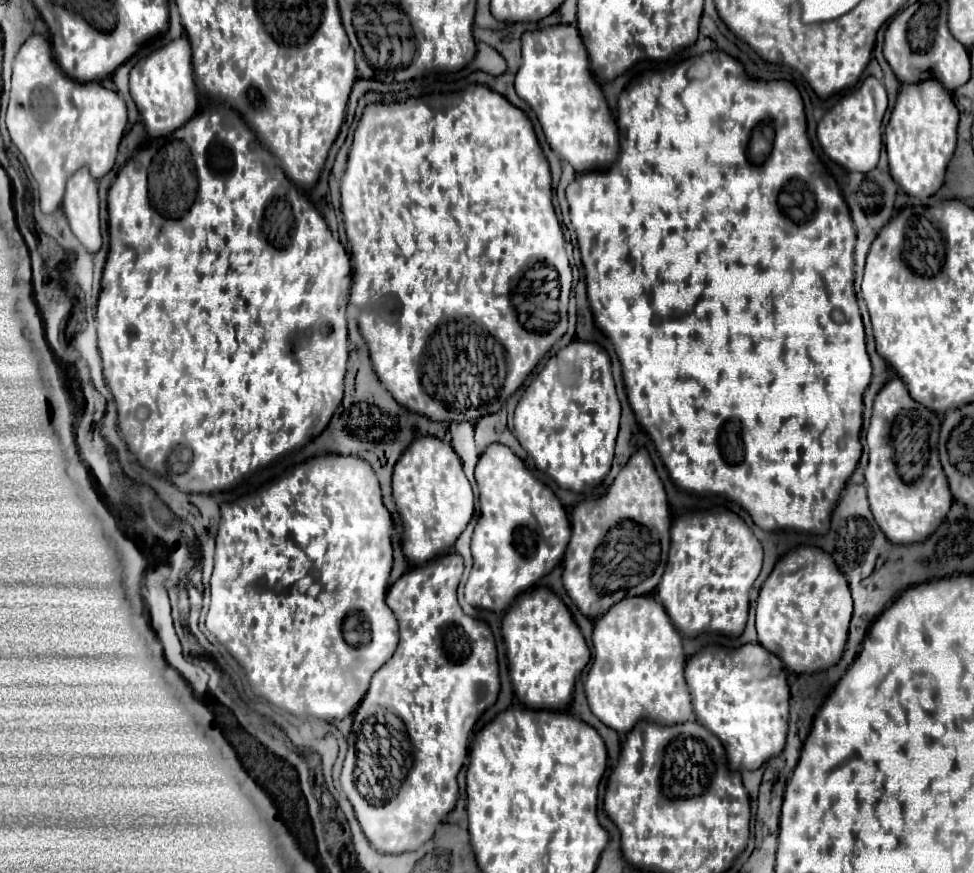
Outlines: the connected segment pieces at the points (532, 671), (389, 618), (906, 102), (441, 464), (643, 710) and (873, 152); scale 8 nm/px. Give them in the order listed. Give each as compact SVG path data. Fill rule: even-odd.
M546 588L528 590L506 610L502 636L516 698L528 708L564 710L572 700L576 676L590 660L586 640L568 608Z
M324 454L316 456L296 468L292 468L288 474L284 474L280 480L272 482L255 494L249 494L237 499L234 504L222 504L222 520L216 536L216 556L214 556L214 572L210 580L212 590L212 602L206 616L206 628L218 638L218 642L234 656L234 660L244 668L248 684L252 686L254 694L268 700L270 704L294 714L294 716L312 716L318 720L342 720L348 714L352 714L360 700L364 698L372 674L386 664L386 660L394 654L398 646L398 622L392 614L392 610L386 606L386 590L388 590L388 576L392 570L392 518L390 512L382 504L380 484L370 468L362 458L356 456L338 456L338 454ZM346 612L364 612L374 636L370 644L350 648L342 636L342 620Z
M934 78L902 86L890 122L884 132L884 144L888 152L890 176L894 182L914 198L934 196L944 184L946 166L956 148L958 110L950 94Z
M434 436L416 438L414 444L410 444L410 448L402 454L392 474L392 496L402 520L402 552L416 566L426 564L436 556L444 556L452 552L454 542L458 540L458 536L464 532L466 524L474 516L474 494L462 470L462 460L458 458L458 454L448 442L442 442L440 438Z
M652 596L624 598L594 622L594 662L584 692L592 714L616 732L630 732L638 720L684 724L692 720L692 702L684 680L682 638Z
M868 76L860 88L846 94L826 116L818 122L818 142L824 154L848 172L870 172L880 158L882 150L882 120L888 108L884 84Z

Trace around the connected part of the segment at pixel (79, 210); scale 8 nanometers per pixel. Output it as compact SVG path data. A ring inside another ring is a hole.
M86 168L70 176L62 200L64 216L88 252L98 252L102 246L98 220L98 182Z

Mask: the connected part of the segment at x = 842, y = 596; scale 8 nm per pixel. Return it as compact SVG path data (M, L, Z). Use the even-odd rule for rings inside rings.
M802 546L786 554L764 582L756 606L758 642L774 652L794 674L826 670L842 658L852 618L852 598L846 578L830 554Z

